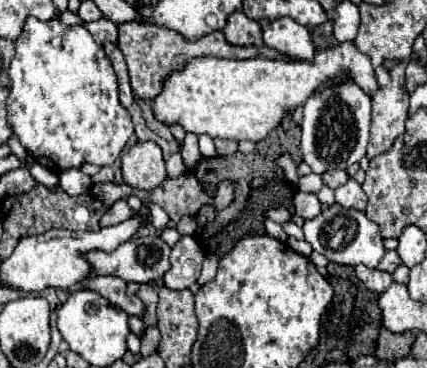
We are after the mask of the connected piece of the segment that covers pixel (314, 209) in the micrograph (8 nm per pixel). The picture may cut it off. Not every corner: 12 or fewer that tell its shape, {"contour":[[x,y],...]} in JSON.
{"contour":[[298,191],[292,201],[304,219],[320,215],[314,193]]}

